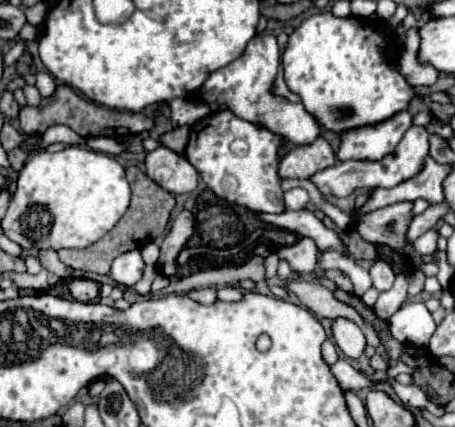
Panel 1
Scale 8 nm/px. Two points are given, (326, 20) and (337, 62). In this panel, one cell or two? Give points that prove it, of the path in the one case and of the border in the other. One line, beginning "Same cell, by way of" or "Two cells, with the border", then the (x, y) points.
Same cell, by way of (331, 41)

